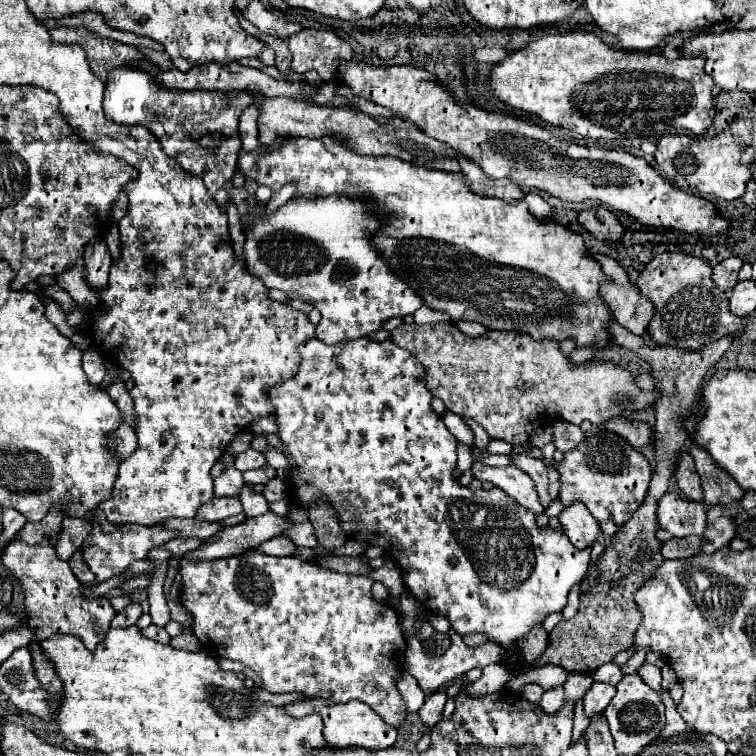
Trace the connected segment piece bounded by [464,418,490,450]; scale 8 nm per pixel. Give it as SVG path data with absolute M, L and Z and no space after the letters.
M465 419L465 424L476 434L476 446L480 448L480 450L484 450L486 446L488 446L488 442L490 442L490 436L488 436L488 432L480 426L476 421L472 419Z

